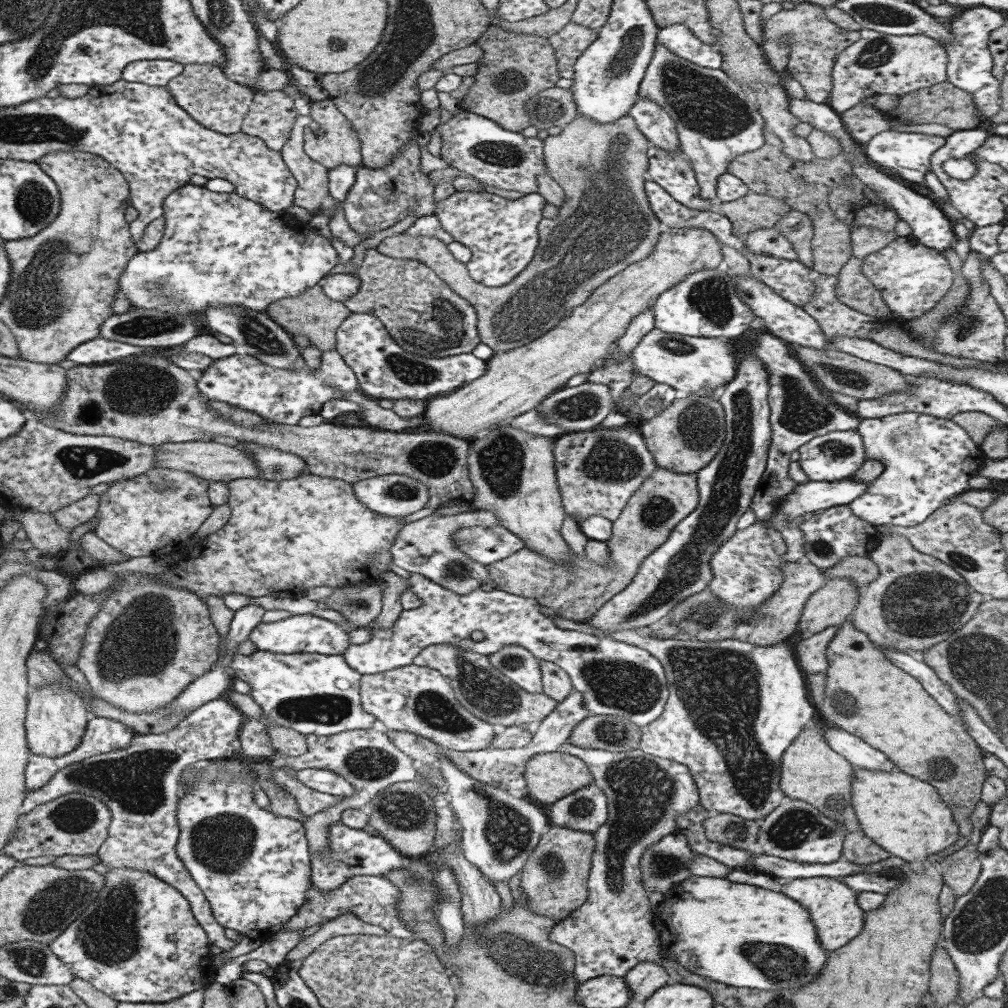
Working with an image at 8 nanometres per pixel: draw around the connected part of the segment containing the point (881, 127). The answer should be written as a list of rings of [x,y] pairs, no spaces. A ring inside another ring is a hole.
[[[862,101],[839,115],[850,136],[861,145],[866,145],[873,136],[891,128],[888,119],[872,104]]]

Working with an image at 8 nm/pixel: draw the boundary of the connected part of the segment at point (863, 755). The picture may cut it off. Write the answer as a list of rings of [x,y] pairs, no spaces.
[[[829,725],[823,730],[823,736],[828,746],[842,755],[852,766],[879,771],[896,769],[894,764],[890,764],[890,760],[886,760],[882,752],[878,752],[861,738],[838,726]]]

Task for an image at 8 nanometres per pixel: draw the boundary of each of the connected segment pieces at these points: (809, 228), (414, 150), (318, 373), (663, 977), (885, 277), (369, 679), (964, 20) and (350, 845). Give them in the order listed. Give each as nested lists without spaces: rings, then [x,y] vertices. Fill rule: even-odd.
[[[792,210],[786,213],[774,228],[792,243],[797,260],[812,269],[814,264],[811,247],[813,226],[809,216],[804,212]]]
[[[410,141],[383,169],[357,168],[354,184],[346,193],[342,207],[349,225],[365,239],[404,220],[409,212],[415,212],[418,217],[435,212],[435,186],[429,174],[420,169],[420,152],[418,142]]]
[[[336,350],[323,352],[320,368],[306,366],[290,370],[272,368],[252,356],[235,353],[214,360],[197,378],[196,387],[206,400],[227,402],[255,412],[270,424],[280,425],[298,425],[303,416],[318,415],[326,402],[342,400],[342,395],[358,387],[355,372]]]
[[[641,962],[631,968],[623,977],[631,990],[631,1005],[640,1006],[654,992],[667,984],[669,974],[657,962]]]
[[[914,236],[896,237],[878,252],[870,253],[863,260],[861,271],[880,291],[891,313],[906,321],[926,315],[950,292],[953,285],[953,272],[947,258],[919,243]]]
[[[409,664],[386,672],[361,677],[362,708],[390,730],[408,731],[429,738],[451,751],[485,749],[497,736],[488,722],[470,714],[455,697],[450,679],[438,670]]]
[[[969,7],[954,17],[951,23],[948,22],[953,39],[949,43],[942,44],[948,57],[947,81],[973,96],[978,118],[984,118],[984,120],[995,116],[1001,107],[1001,81],[991,73],[994,62],[988,49],[988,36],[992,30],[1000,28],[1004,22],[1004,16],[999,10],[988,7]]]
[[[336,822],[330,826],[329,851],[310,853],[310,869],[312,869],[312,882],[322,892],[331,891],[338,888],[347,879],[352,876],[380,876],[396,871],[396,869],[404,869],[406,867],[406,858],[398,849],[390,846],[384,838],[380,836],[372,836],[364,830],[356,830],[356,828],[348,828],[341,822]]]

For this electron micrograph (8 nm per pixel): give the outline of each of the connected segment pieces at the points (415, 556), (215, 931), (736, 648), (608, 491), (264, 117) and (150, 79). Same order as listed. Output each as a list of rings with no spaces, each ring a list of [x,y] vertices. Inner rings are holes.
[[[472,508],[471,512],[458,515],[428,515],[414,522],[406,523],[396,535],[390,552],[396,566],[410,573],[418,573],[442,588],[447,588],[454,594],[470,594],[472,590],[482,586],[489,578],[488,569],[484,564],[474,562],[467,554],[460,552],[453,543],[453,534],[459,529],[469,526],[491,527],[498,525],[499,520],[489,510]]]
[[[224,696],[211,700],[200,708],[195,708],[178,726],[175,726],[167,733],[136,734],[126,748],[119,748],[106,754],[97,754],[59,770],[49,780],[49,783],[45,784],[42,788],[26,791],[21,814],[28,814],[30,810],[46,804],[46,801],[56,800],[73,792],[84,793],[86,796],[94,796],[94,798],[102,800],[108,806],[108,810],[112,812],[108,838],[100,846],[98,852],[98,858],[100,858],[102,865],[109,869],[118,868],[144,871],[175,888],[182,896],[188,899],[192,914],[206,932],[211,945],[222,949],[221,954],[227,954],[237,943],[230,940],[230,938],[226,938],[225,929],[214,918],[210,910],[210,903],[206,900],[203,890],[192,879],[192,876],[190,876],[188,870],[186,870],[180,858],[178,858],[176,845],[178,845],[178,838],[180,837],[180,828],[178,828],[178,818],[176,818],[175,813],[176,809],[178,809],[178,802],[181,796],[179,776],[182,774],[182,771],[187,766],[199,763],[200,761],[232,757],[236,752],[239,752],[241,744],[237,734],[239,734],[239,728],[242,726],[242,721],[245,717]]]
[[[554,616],[554,623],[562,629],[565,630],[576,630],[582,633],[587,633],[590,635],[597,635],[602,633],[605,636],[612,637],[617,641],[623,641],[627,644],[637,646],[652,653],[654,658],[657,658],[661,665],[664,667],[665,675],[667,676],[667,688],[669,689],[669,697],[667,698],[667,703],[665,704],[663,713],[650,724],[643,726],[641,728],[642,740],[639,742],[638,748],[651,754],[655,757],[660,757],[663,759],[673,760],[680,764],[685,764],[696,783],[699,792],[699,804],[706,809],[706,811],[715,810],[718,813],[734,814],[735,816],[744,818],[746,820],[758,820],[764,819],[769,816],[774,809],[778,808],[782,802],[786,799],[784,792],[780,788],[780,764],[782,763],[782,755],[784,751],[798,738],[798,735],[802,732],[802,729],[807,726],[813,717],[818,713],[818,709],[809,698],[807,691],[807,686],[805,683],[805,674],[801,671],[798,666],[795,657],[795,639],[793,637],[786,638],[782,642],[775,644],[774,646],[756,646],[755,644],[750,644],[747,640],[736,640],[736,639],[726,639],[726,640],[676,640],[676,639],[657,639],[656,637],[646,637],[640,632],[634,630],[619,630],[610,631],[602,630],[592,626],[587,621],[573,621],[572,619],[567,619]]]
[[[636,425],[622,428],[603,428],[590,431],[566,433],[558,437],[553,444],[554,463],[556,463],[557,485],[561,492],[561,501],[567,514],[578,522],[590,515],[600,515],[614,522],[623,511],[630,497],[640,485],[658,468],[652,454],[647,450],[643,433]]]
[[[256,91],[251,102],[249,112],[244,118],[241,131],[250,136],[261,138],[270,150],[282,150],[285,142],[288,140],[289,134],[292,132],[292,127],[299,113],[296,108],[294,99],[287,95],[284,91]]]
[[[137,60],[124,67],[122,79],[148,86],[167,86],[183,71],[183,64],[173,60]]]

